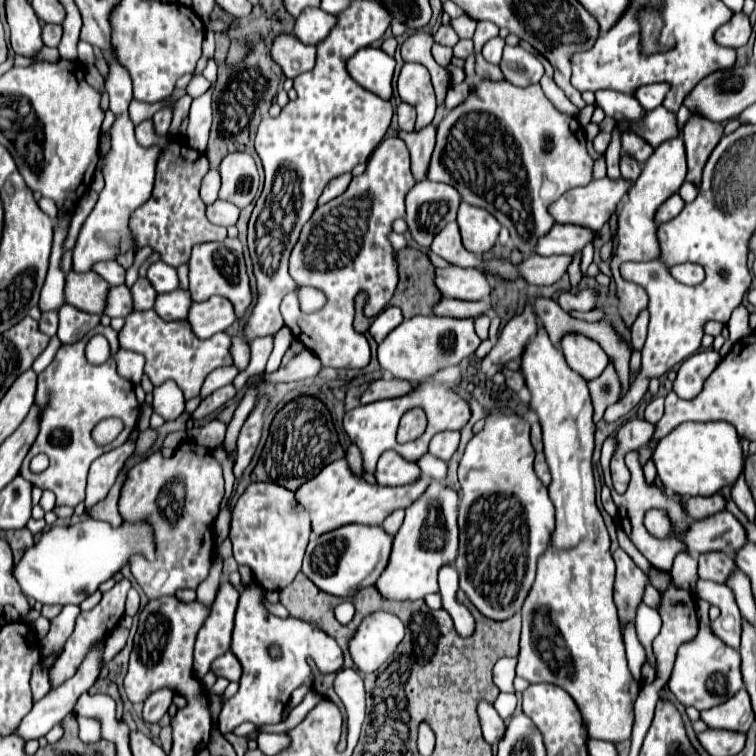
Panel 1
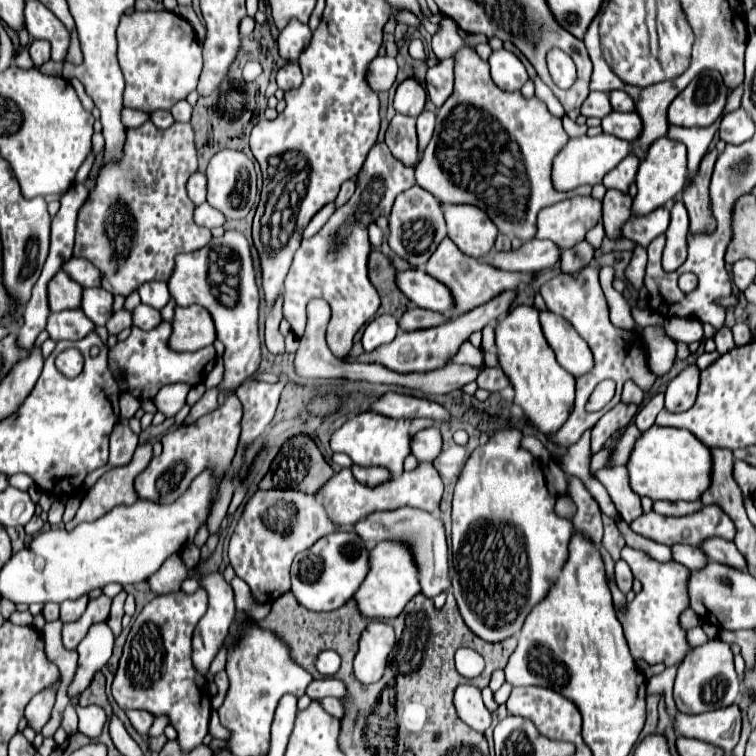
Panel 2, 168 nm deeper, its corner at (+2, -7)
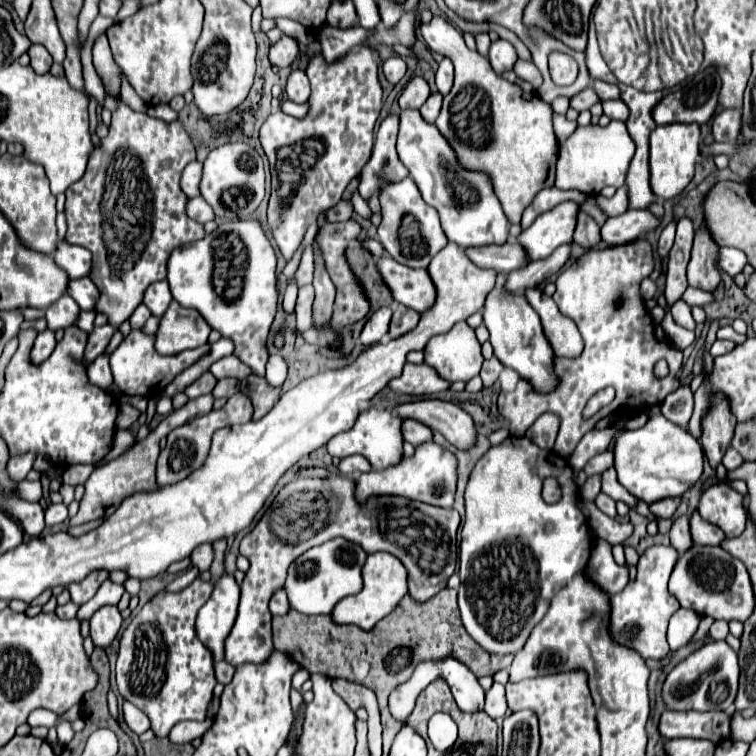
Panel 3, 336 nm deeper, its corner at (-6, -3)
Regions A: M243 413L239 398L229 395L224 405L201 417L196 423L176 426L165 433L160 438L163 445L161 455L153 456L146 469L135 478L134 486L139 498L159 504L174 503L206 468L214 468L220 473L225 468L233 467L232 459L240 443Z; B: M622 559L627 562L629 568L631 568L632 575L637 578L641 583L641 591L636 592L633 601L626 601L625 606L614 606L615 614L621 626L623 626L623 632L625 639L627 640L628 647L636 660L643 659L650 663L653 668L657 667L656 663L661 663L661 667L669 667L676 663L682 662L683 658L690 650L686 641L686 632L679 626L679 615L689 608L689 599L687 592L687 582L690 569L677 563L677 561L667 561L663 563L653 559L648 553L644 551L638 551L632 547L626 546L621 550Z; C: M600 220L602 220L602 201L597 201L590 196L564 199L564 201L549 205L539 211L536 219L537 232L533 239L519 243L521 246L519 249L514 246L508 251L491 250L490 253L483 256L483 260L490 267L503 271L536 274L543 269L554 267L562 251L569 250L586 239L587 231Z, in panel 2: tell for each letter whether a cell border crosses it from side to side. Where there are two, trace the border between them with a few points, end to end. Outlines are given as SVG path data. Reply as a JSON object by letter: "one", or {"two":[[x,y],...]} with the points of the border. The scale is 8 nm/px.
{"A":"one","B":"one","C":{"two":[[534,238],[548,239],[561,251]]}}

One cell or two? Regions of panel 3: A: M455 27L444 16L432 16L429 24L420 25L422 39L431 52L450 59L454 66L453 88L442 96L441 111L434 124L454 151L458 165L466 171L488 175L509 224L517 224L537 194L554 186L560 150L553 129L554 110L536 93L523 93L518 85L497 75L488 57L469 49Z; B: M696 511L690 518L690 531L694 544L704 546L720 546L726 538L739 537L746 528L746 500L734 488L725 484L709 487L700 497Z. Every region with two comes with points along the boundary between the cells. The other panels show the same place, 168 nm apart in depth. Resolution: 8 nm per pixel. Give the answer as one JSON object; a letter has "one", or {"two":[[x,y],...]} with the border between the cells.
{"A":"one","B":{"two":[[695,511],[706,521],[716,524],[726,537]]}}

